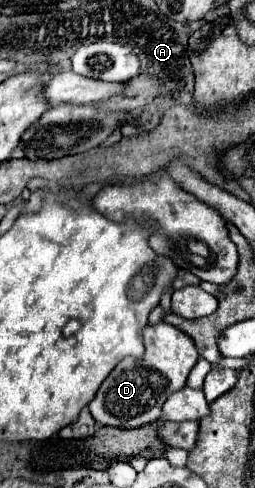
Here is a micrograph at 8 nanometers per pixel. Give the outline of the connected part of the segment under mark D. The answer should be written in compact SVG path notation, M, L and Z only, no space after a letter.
M160 322L156 326L146 326L144 332L144 346L146 346L146 352L140 360L134 360L132 366L124 366L122 368L114 368L108 378L102 382L98 394L94 396L94 400L90 402L90 412L94 416L94 420L98 424L104 424L104 426L116 426L116 428L138 428L138 426L144 426L144 424L150 424L154 420L160 420L162 418L162 404L164 400L178 392L180 388L186 386L186 380L188 380L188 374L190 370L194 368L194 364L198 362L198 350L194 348L194 342L190 340L190 336L186 336L186 332L174 328L172 324L166 324L166 322Z

